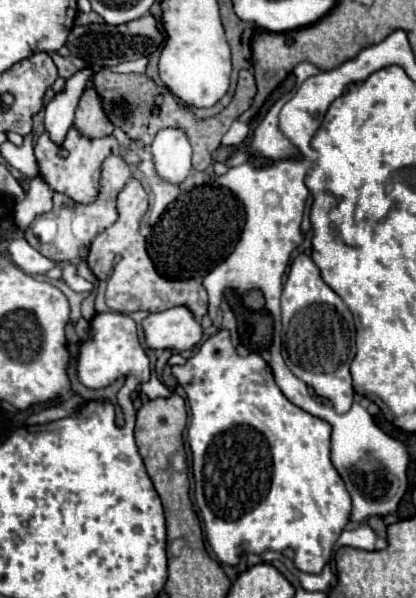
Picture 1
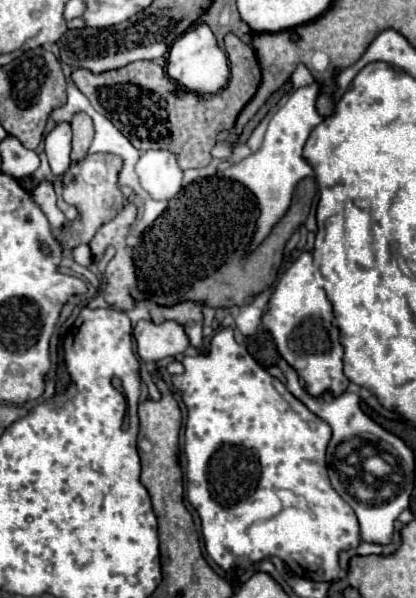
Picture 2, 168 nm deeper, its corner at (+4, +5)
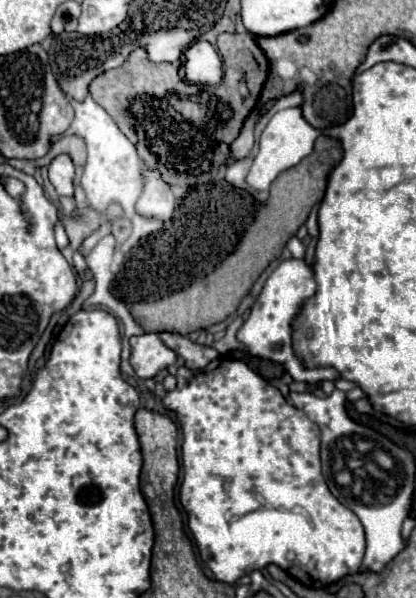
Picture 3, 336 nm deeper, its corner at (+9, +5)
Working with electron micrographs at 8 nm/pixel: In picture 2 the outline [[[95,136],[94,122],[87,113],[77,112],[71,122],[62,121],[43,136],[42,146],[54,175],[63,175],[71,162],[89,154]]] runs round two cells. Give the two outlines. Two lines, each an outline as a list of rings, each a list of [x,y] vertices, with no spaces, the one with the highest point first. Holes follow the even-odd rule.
[[[77,112],[71,120],[72,150],[70,152],[71,162],[78,162],[89,154],[89,147],[95,136],[94,122],[87,113]]]
[[[68,121],[57,123],[52,131],[43,136],[42,146],[54,175],[63,175],[71,165],[71,140],[71,122]]]

